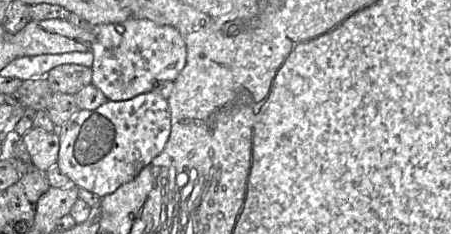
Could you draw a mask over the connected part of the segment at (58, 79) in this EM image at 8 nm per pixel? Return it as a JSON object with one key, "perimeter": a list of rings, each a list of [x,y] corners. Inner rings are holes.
{"perimeter":[[[62,64],[51,69],[46,80],[53,92],[75,95],[92,83],[92,69],[79,64]]]}

